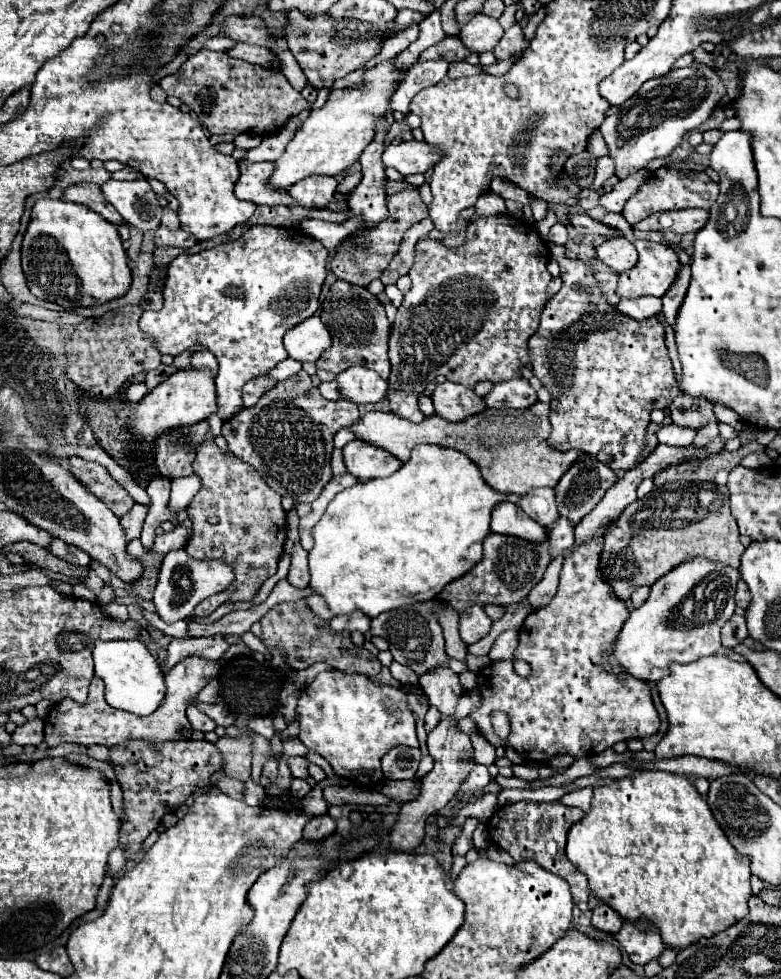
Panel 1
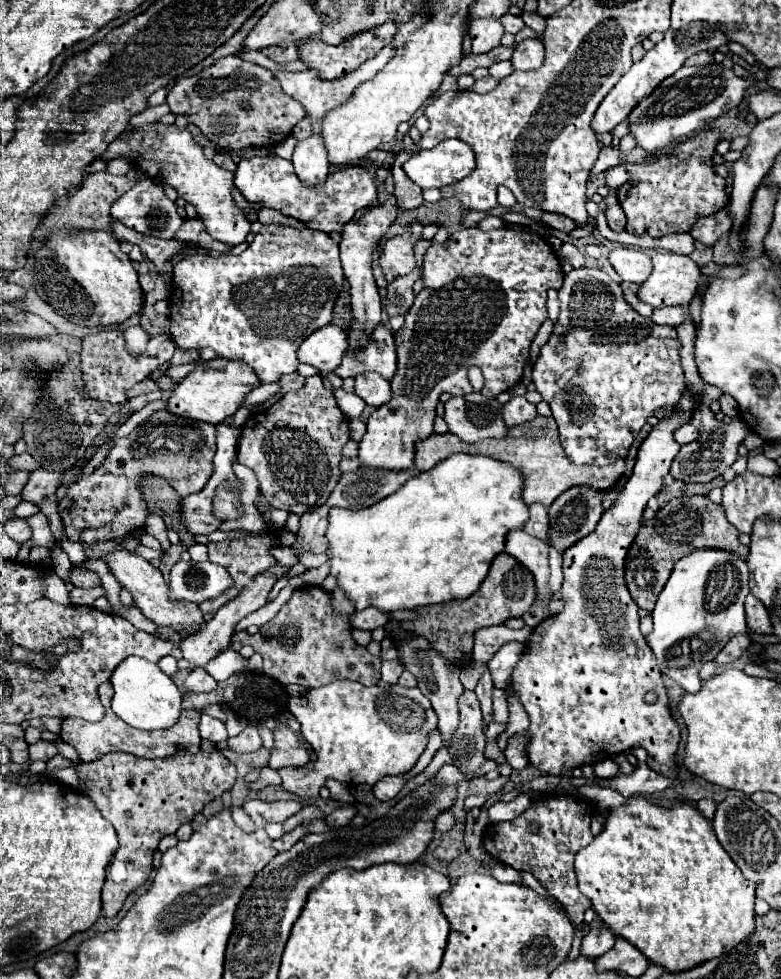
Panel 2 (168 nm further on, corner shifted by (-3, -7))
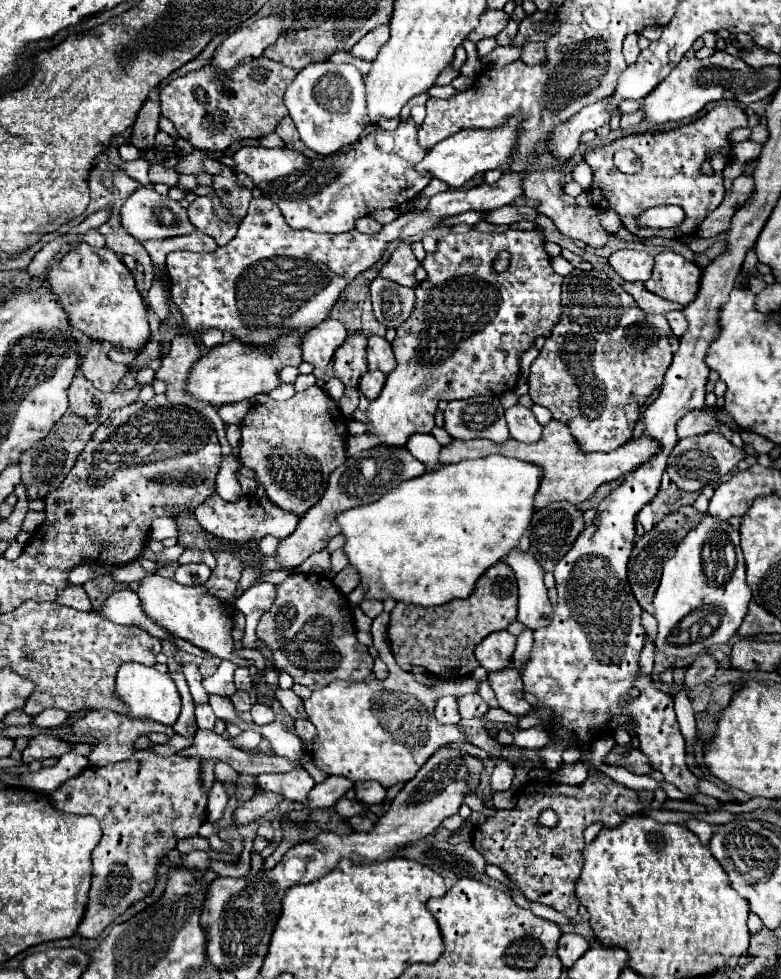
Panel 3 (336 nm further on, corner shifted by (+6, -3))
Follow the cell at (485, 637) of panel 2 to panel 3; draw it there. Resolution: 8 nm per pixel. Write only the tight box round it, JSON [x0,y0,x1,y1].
[474,631,516,673]

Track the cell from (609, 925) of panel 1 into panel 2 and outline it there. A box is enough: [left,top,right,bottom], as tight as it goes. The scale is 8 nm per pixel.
[581,927,615,959]

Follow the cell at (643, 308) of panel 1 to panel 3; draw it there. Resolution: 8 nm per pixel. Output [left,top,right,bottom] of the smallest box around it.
[666,311,688,337]

